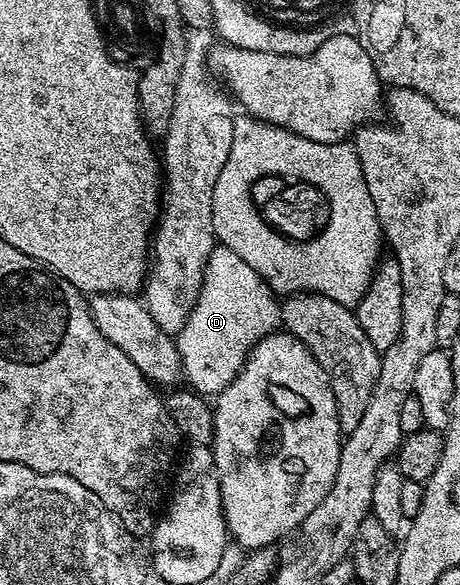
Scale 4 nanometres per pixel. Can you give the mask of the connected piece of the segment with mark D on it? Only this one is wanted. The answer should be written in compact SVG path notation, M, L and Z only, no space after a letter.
M217 245L209 253L197 301L177 336L190 390L204 397L218 396L237 377L252 347L280 323L281 303L276 292L233 249Z

